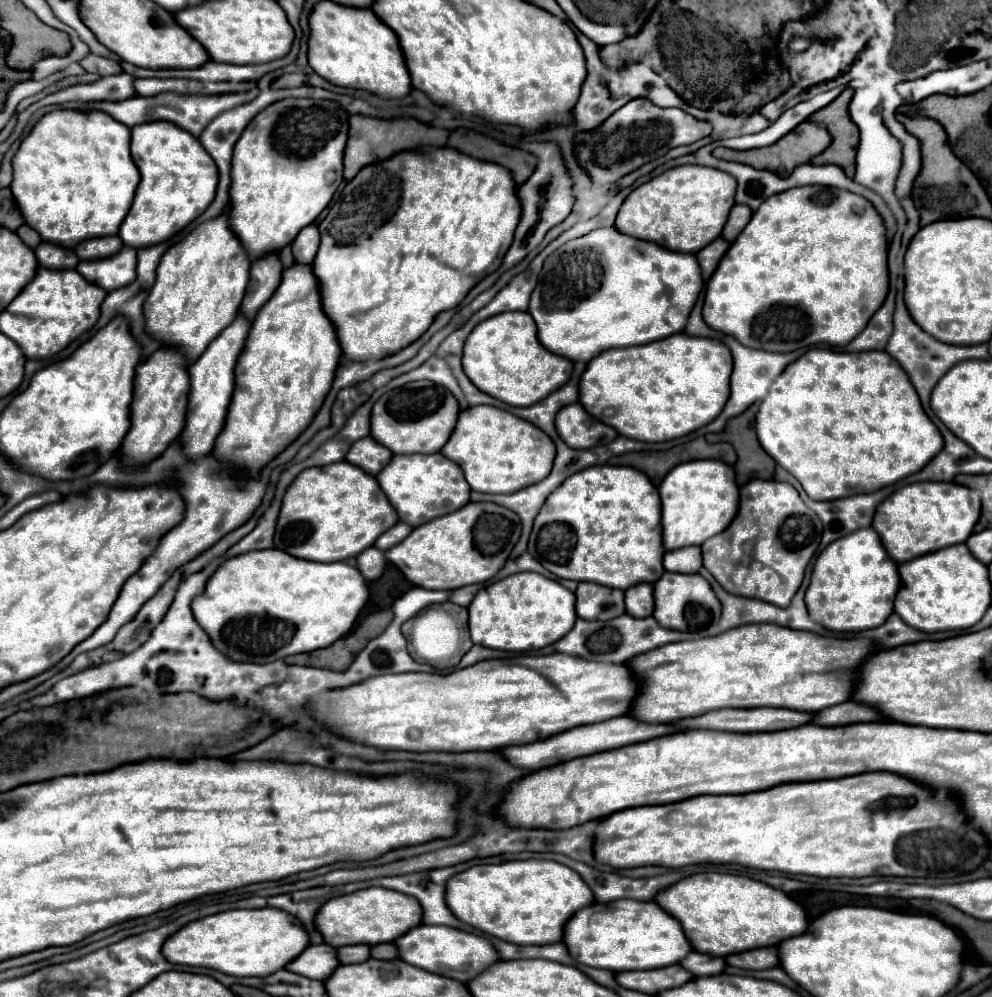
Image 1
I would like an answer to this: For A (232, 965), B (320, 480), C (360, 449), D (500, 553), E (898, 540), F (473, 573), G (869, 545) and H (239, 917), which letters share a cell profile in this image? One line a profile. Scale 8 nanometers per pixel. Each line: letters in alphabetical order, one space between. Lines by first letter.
A H
B
C
D F
E
G

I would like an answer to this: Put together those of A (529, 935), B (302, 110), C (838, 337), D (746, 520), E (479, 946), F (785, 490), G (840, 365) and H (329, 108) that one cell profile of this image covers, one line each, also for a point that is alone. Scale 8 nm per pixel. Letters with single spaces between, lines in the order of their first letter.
A
B H
C
D F
E
G

